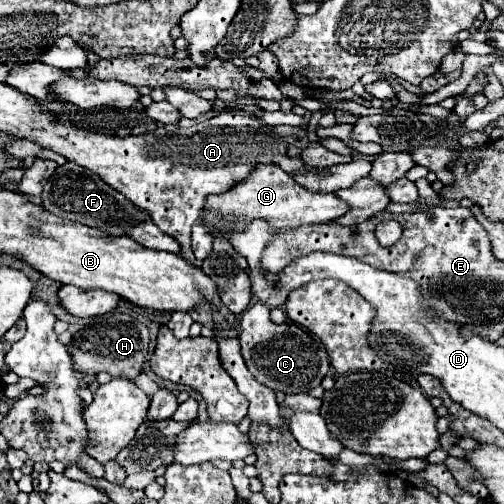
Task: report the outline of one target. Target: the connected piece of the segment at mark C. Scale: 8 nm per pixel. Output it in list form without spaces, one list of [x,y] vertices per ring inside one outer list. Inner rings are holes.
[[[260,302],[252,304],[242,314],[238,340],[242,344],[242,358],[252,376],[272,390],[282,390],[286,394],[306,394],[312,388],[320,386],[330,368],[328,354],[322,354],[324,346],[316,344],[314,336],[302,332],[302,328],[298,328],[294,322],[274,324],[270,320],[270,308]]]

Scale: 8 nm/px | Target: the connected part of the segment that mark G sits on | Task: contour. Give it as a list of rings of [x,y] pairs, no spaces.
[[[270,164],[266,168],[254,168],[254,172],[250,174],[250,180],[236,184],[234,190],[208,196],[206,208],[218,212],[220,216],[234,214],[234,216],[244,216],[246,220],[266,218],[266,220],[270,220],[270,224],[274,224],[274,228],[298,228],[298,226],[308,226],[308,224],[330,224],[350,210],[346,200],[340,200],[336,194],[312,192],[312,190],[300,186],[288,172],[284,172],[276,164]]]

